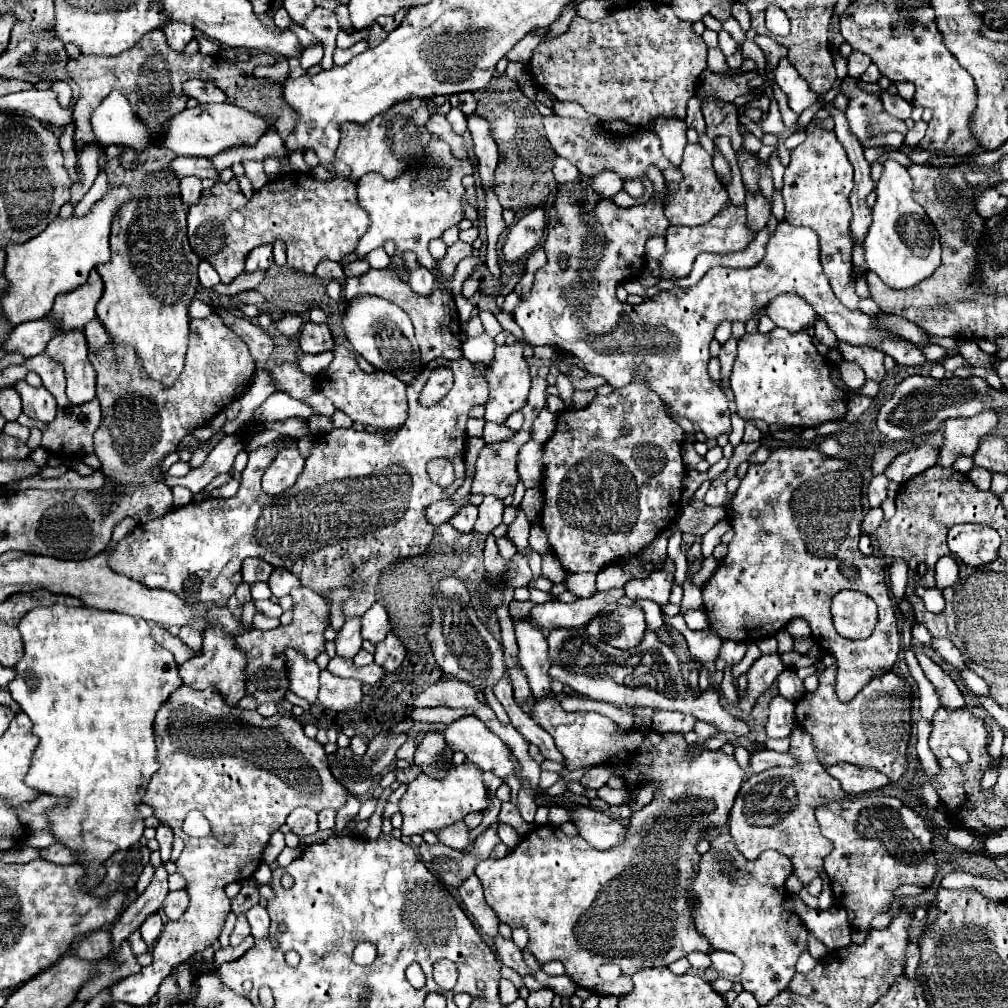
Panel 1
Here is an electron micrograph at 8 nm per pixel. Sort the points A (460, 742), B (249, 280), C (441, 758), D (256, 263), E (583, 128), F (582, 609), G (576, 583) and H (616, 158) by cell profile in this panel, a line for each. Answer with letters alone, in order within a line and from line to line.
A
B
C
D
E H
F
G

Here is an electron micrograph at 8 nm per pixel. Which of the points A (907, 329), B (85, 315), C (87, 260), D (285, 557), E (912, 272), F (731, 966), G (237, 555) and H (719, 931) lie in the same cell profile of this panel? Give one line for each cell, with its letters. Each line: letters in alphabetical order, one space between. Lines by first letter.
A
B
C
D G
E
F
H

